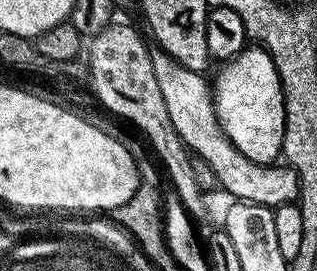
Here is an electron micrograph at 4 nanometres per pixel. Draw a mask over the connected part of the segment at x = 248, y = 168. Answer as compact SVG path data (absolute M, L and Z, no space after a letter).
M156 47L150 50L150 57L173 129L179 134L184 146L203 158L209 168L213 169L220 188L227 190L240 203L256 203L272 209L298 200L299 175L290 165L279 167L254 163L229 141L219 124L215 112L215 92L206 74L186 69Z

